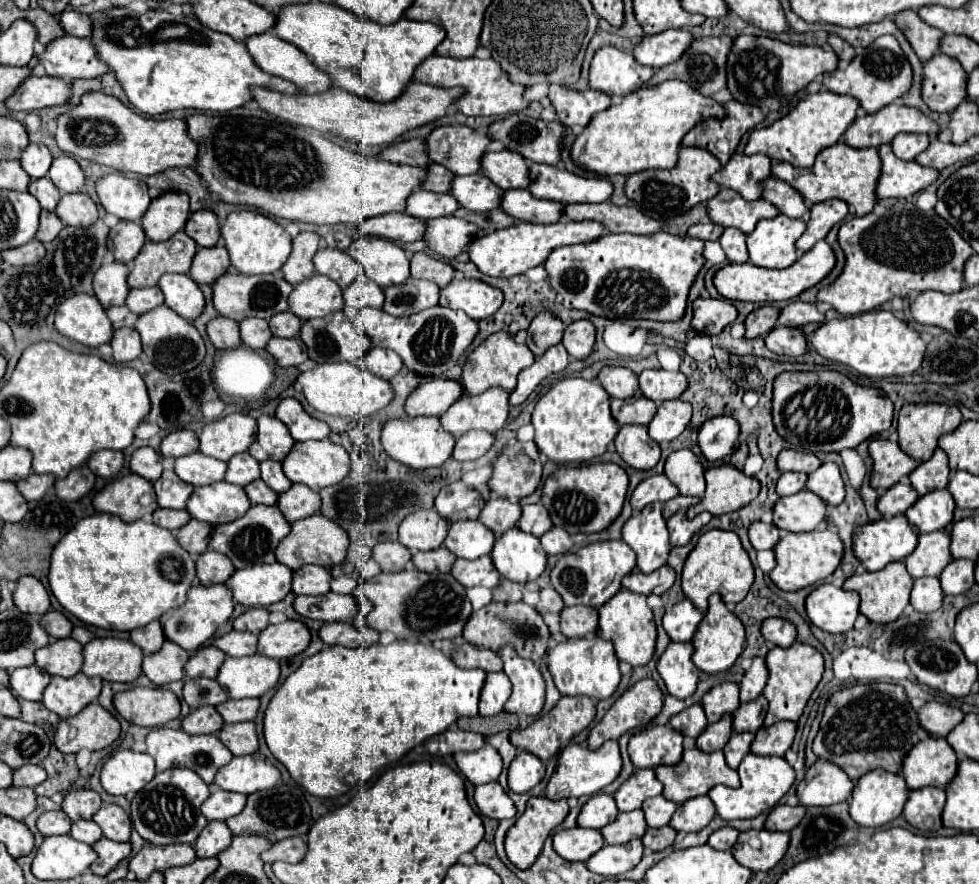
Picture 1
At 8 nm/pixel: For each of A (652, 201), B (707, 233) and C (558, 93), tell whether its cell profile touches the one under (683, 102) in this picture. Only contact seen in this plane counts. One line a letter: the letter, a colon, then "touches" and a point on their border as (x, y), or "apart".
A: touches (658, 168)
B: apart
C: touches (595, 114)

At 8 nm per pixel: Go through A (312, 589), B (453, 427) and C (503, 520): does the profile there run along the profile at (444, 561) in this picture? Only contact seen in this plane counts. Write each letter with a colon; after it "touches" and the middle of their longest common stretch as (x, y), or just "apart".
A: apart
B: apart
C: apart

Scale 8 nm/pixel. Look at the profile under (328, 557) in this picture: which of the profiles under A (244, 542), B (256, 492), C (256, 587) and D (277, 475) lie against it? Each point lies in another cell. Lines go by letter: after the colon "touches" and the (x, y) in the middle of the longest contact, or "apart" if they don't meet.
A: touches (280, 541)
B: apart
C: touches (284, 565)
D: apart

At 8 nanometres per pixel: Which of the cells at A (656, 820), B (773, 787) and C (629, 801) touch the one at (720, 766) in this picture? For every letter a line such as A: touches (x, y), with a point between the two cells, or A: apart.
A: touches (669, 799)
B: touches (726, 785)
C: touches (659, 781)

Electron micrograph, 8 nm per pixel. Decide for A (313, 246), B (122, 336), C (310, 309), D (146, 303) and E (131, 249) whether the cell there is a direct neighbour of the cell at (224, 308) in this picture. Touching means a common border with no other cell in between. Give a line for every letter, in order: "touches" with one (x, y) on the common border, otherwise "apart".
A: touches (286, 279)
B: apart
C: touches (288, 298)
D: apart
E: apart

